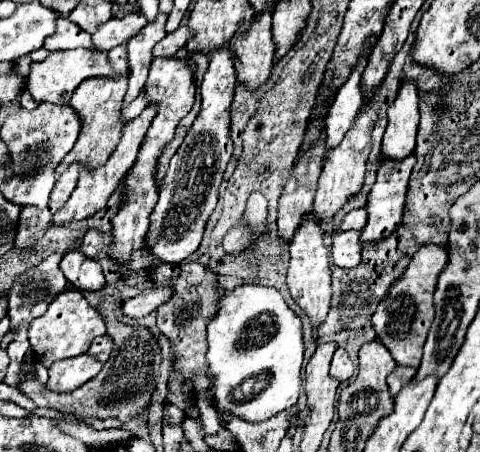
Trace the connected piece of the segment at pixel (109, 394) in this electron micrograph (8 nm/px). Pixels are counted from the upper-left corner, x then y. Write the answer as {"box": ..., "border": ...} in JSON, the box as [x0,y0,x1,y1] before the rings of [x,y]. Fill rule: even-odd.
{"box":[19,299,161,421],"border":[[[105,299],[101,305],[103,319],[107,323],[107,335],[113,339],[113,353],[109,361],[103,365],[97,377],[81,385],[79,389],[71,393],[55,393],[49,391],[43,383],[39,383],[34,373],[32,362],[23,362],[22,371],[26,374],[25,379],[19,383],[19,391],[27,395],[31,401],[37,403],[37,407],[53,407],[63,413],[71,415],[85,415],[85,417],[117,417],[119,421],[129,421],[133,417],[143,419],[147,415],[147,405],[151,401],[151,395],[157,385],[159,375],[159,363],[161,363],[161,351],[151,335],[149,329],[141,325],[125,325],[115,317],[115,303],[111,299]]]}

